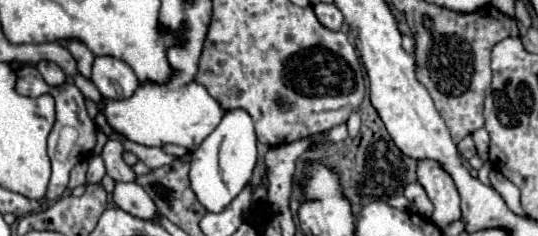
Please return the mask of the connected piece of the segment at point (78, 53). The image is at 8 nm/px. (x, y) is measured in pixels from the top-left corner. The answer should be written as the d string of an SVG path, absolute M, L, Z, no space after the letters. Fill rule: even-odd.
M69 40L69 46L67 50L71 52L71 56L75 58L77 62L77 72L83 76L83 78L91 78L91 64L93 64L93 54L89 52L89 48L77 40Z

